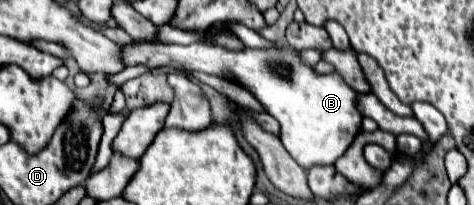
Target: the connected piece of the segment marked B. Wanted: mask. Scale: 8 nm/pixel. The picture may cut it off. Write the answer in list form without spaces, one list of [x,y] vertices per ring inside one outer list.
[[[130,42],[120,46],[120,62],[128,66],[150,66],[164,68],[170,66],[180,72],[206,72],[224,80],[238,82],[248,90],[264,110],[280,122],[280,140],[288,154],[304,168],[334,164],[354,142],[356,134],[362,130],[362,114],[356,108],[358,92],[352,90],[340,74],[316,74],[300,60],[298,50],[288,44],[276,44],[272,48],[244,48],[228,50],[218,44],[146,44]]]

